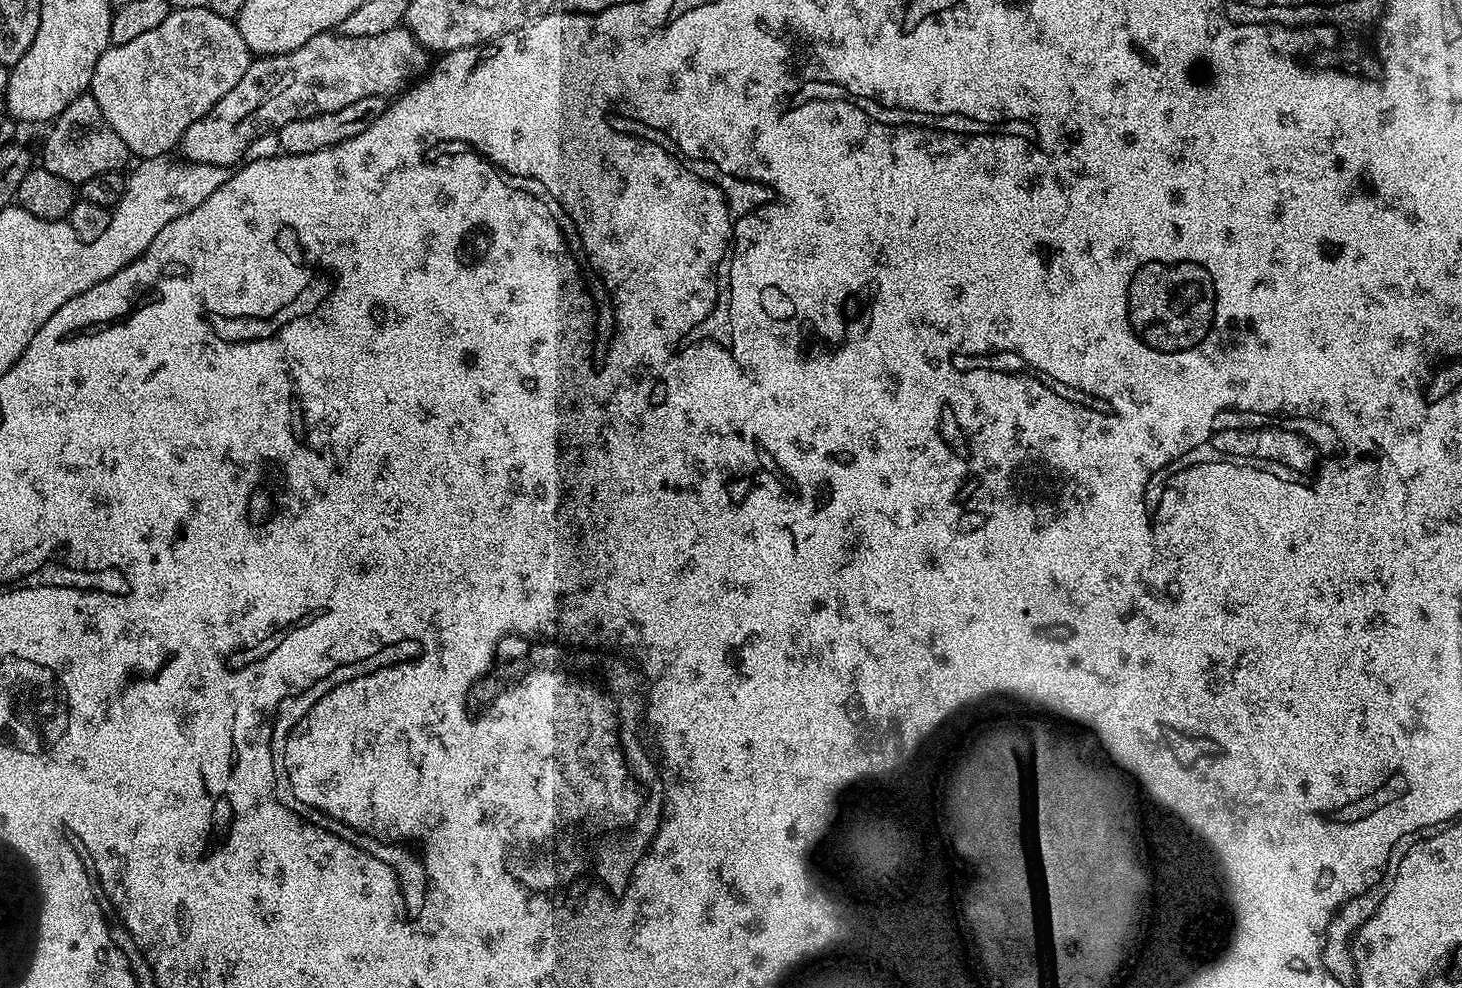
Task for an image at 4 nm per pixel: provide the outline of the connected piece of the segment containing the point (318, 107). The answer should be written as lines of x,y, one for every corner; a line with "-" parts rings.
404,26
386,30
386,34
374,34
374,38
350,38
341,36
335,31
323,32
310,38
310,42
298,46
298,50
253,59
246,74
242,74
238,86
234,86
234,90
230,90
230,94
219,100
205,116
198,118
194,126
185,130
178,145
179,151
184,151
181,152
183,159
191,163
228,168
244,160
244,151
259,136
275,133
282,126
286,126
286,122
294,122
294,118
310,118
342,110
342,106
350,106
350,102
358,102
358,98
395,97
428,71
430,67
428,59
430,59
428,49
423,48
414,38
414,34

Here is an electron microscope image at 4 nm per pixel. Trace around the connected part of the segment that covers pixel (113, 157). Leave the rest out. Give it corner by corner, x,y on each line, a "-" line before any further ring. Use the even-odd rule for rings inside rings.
91,94
74,98
49,128
52,129
44,140
42,167
73,186
84,184
97,174
120,172
123,164
130,160
126,142
122,142
122,138
114,134
114,126
102,118
102,110
98,110
98,102
94,102

